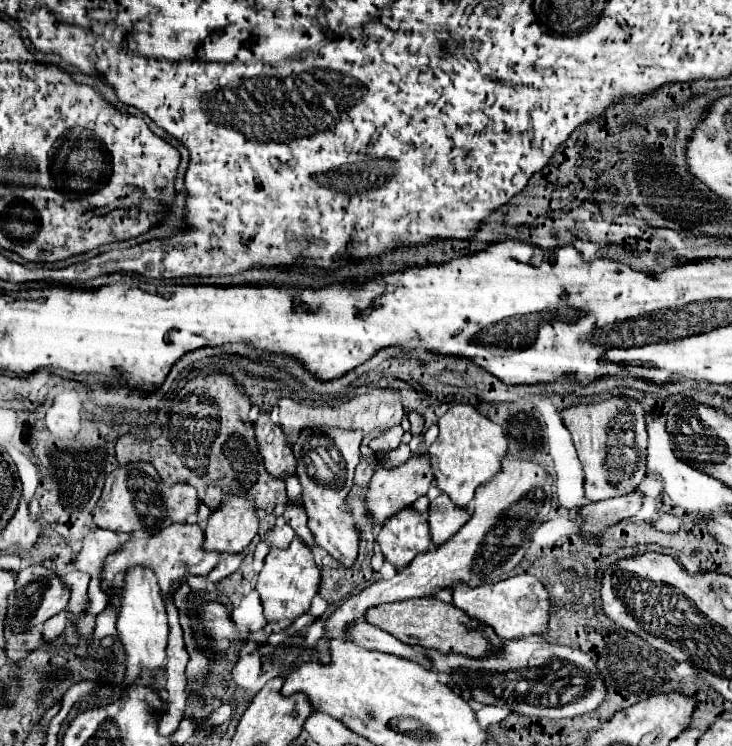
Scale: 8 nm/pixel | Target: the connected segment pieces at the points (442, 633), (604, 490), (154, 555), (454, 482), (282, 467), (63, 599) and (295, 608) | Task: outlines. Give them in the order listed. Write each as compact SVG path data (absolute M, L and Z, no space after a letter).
M421 597L421 599L405 599L395 603L385 603L379 607L371 607L367 611L365 621L371 625L381 627L383 631L391 633L395 639L407 643L407 645L421 645L437 649L439 653L461 653L471 657L483 657L487 651L493 651L501 645L501 639L495 633L493 641L493 629L485 623L479 623L471 619L467 613L457 609L451 603L443 603L433 597Z
M609 397L599 403L579 403L565 407L563 423L573 435L573 443L585 473L585 497L601 501L631 493L645 477L647 463L647 429L643 407L637 399Z
M173 523L171 527L165 527L163 531L159 531L159 535L151 535L147 539L131 537L123 545L123 549L119 549L117 553L107 557L101 589L107 593L109 587L115 587L115 589L121 587L127 569L135 567L135 565L143 565L143 567L151 567L155 571L163 597L165 597L169 593L169 589L177 589L177 583L181 579L187 579L187 575L207 575L219 563L221 555L213 553L213 551L209 553L207 549L203 549L203 543L205 543L205 533L203 533L201 525L197 525L197 523Z
M457 403L439 419L439 437L427 449L431 455L431 467L437 487L451 497L459 507L467 507L475 495L475 489L491 481L501 467L501 457L507 451L507 437L503 429L481 415L469 403Z
M259 413L255 423L255 437L259 441L259 453L263 455L265 467L271 475L285 477L287 473L295 473L293 447L287 443L283 429L271 423L271 413Z
M31 565L23 571L19 571L19 579L15 585L15 591L9 595L9 609L7 609L7 623L15 633L27 631L35 625L45 623L49 617L63 611L69 603L71 589L61 581L59 575L55 575L53 569L47 569L43 565Z
M295 537L287 549L271 549L265 557L265 567L257 577L255 589L261 595L263 607L265 607L265 617L269 623L287 619L293 621L295 617L303 615L309 611L313 595L319 591L319 567L313 559L311 549Z

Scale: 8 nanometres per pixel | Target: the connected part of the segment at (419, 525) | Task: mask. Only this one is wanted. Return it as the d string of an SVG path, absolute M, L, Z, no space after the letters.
M405 507L399 511L399 515L393 515L387 519L387 523L383 523L377 535L377 543L385 559L391 561L397 569L403 569L417 553L433 547L429 521L413 507Z

